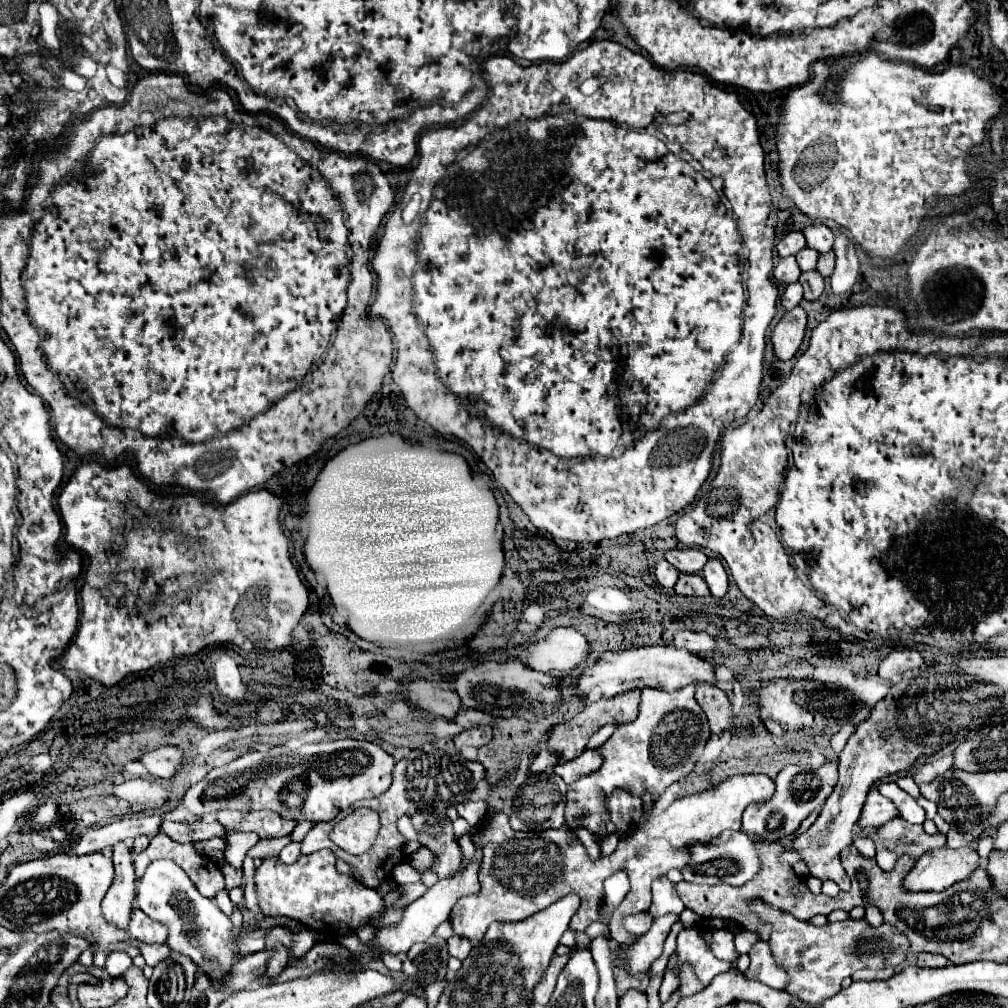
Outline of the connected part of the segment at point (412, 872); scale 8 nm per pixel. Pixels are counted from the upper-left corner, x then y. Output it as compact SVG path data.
M402 862L394 867L392 877L398 884L414 883L421 880L422 874L407 862Z

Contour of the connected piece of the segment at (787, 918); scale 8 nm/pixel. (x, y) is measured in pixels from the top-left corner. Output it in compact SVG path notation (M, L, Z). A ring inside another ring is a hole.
M754 900L756 916L772 928L770 934L770 950L780 968L788 974L786 992L796 996L806 1004L820 1004L822 1000L834 996L840 990L844 978L852 976L860 968L886 968L900 966L910 950L906 936L902 936L896 928L882 924L880 928L870 928L866 920L844 920L844 922L828 922L826 926L812 926L810 922L800 922L790 914L780 912L778 908L768 908L762 900ZM884 946L884 950L876 950Z

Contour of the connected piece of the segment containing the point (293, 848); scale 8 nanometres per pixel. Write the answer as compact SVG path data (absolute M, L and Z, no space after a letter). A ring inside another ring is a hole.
M291 842L282 849L280 852L280 860L286 862L286 864L292 864L298 860L298 856L301 855L301 846L300 843Z

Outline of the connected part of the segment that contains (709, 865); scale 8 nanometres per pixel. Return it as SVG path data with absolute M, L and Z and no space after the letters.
M722 832L716 840L710 840L710 844L688 844L690 860L682 870L682 876L686 882L692 884L730 884L730 886L742 886L748 882L758 870L760 860L756 854L756 848L752 844L752 838L744 832Z

